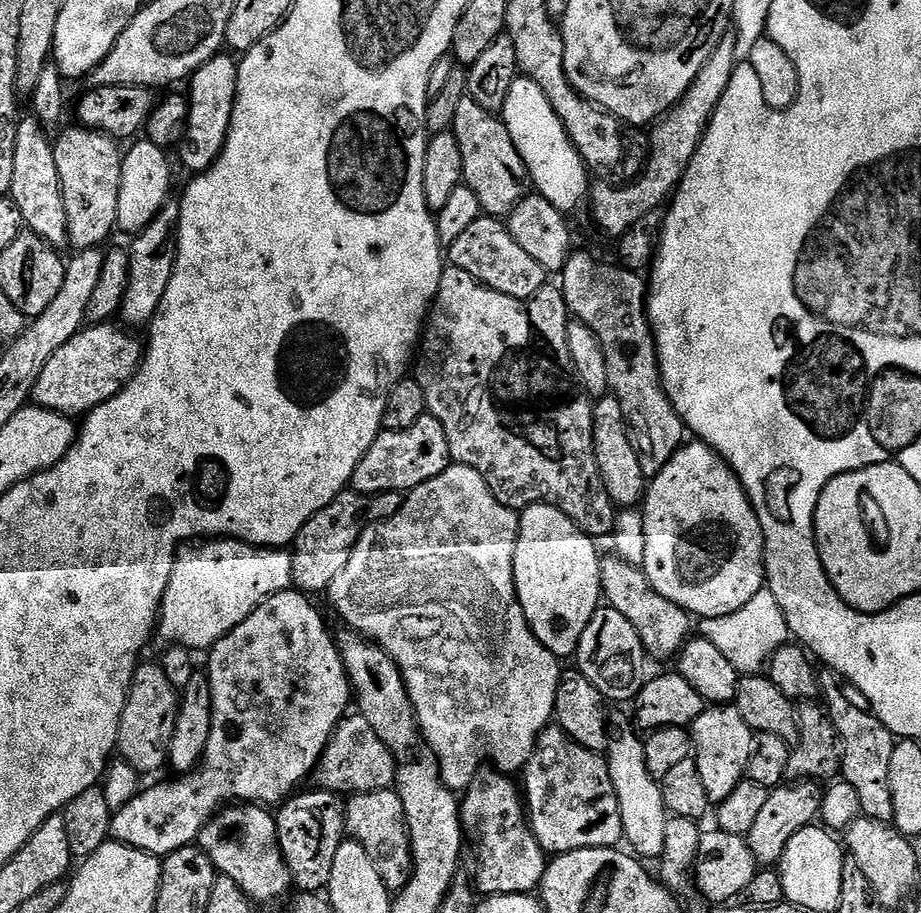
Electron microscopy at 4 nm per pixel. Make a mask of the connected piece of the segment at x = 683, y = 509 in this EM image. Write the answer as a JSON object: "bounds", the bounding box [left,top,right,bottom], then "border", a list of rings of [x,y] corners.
{"bounds":[642,442,765,618],"border":[[[688,442],[681,446],[674,454],[674,458],[670,458],[670,462],[666,462],[664,469],[658,475],[651,477],[642,501],[642,511],[646,526],[646,550],[642,567],[646,578],[654,586],[654,590],[658,590],[658,594],[662,594],[662,598],[670,598],[670,602],[682,606],[693,617],[718,618],[722,614],[734,614],[734,610],[742,610],[742,606],[746,606],[746,602],[750,602],[750,598],[754,598],[754,594],[758,594],[758,590],[765,587],[764,535],[762,526],[758,522],[758,514],[754,510],[750,498],[744,492],[744,483],[736,477],[735,470],[716,453],[714,448],[708,447],[703,442]]]}

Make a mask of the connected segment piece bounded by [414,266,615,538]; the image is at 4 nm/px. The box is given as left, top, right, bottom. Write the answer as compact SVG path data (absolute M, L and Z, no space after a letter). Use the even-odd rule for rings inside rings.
M445 267L438 290L434 293L432 307L428 309L428 318L418 345L418 355L414 360L414 379L418 386L422 386L422 394L426 394L427 415L436 416L442 422L442 430L446 430L446 442L450 446L452 460L457 464L468 464L490 486L494 498L502 502L512 511L520 512L532 504L548 504L567 512L574 523L578 524L581 531L593 538L607 537L611 533L614 517L613 505L608 501L605 487L602 486L601 476L598 474L597 458L593 448L593 401L584 388L581 387L572 371L570 350L566 342L566 330L570 323L570 313L564 293L556 286L545 286L538 290L529 300L510 298L506 294L498 294L493 288L486 288L480 284L466 270ZM560 492L568 492L568 504Z

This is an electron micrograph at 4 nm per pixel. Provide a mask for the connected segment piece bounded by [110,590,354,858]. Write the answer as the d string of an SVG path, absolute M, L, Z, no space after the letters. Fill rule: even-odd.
M299 590L274 594L210 649L206 675L212 695L212 725L202 767L195 774L181 775L173 784L145 787L115 809L110 833L115 843L166 857L189 847L221 808L233 802L279 805L301 787L299 784L312 771L317 771L333 732L345 719L344 711L348 704L350 708L354 693L333 633L328 633L319 610L308 600L311 599Z

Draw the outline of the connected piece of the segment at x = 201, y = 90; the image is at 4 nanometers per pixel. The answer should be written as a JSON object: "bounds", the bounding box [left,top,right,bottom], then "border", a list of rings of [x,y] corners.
{"bounds":[178,54,238,173],"border":[[[221,54],[210,58],[199,70],[192,73],[187,81],[188,128],[178,148],[180,160],[189,168],[189,173],[205,172],[222,154],[224,143],[228,140],[228,131],[232,125],[232,115],[236,105],[238,90],[238,64],[231,55]]]}

